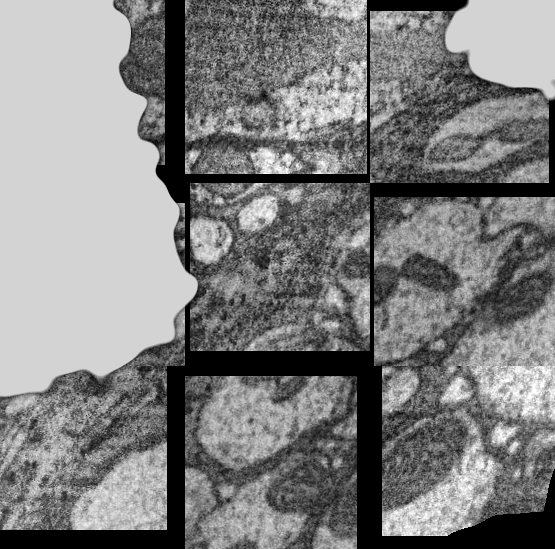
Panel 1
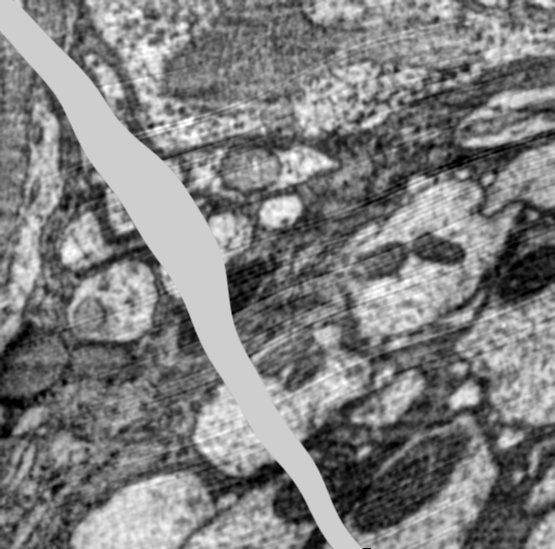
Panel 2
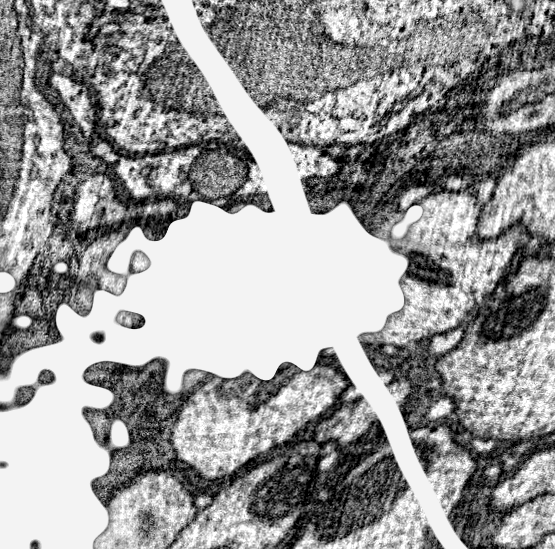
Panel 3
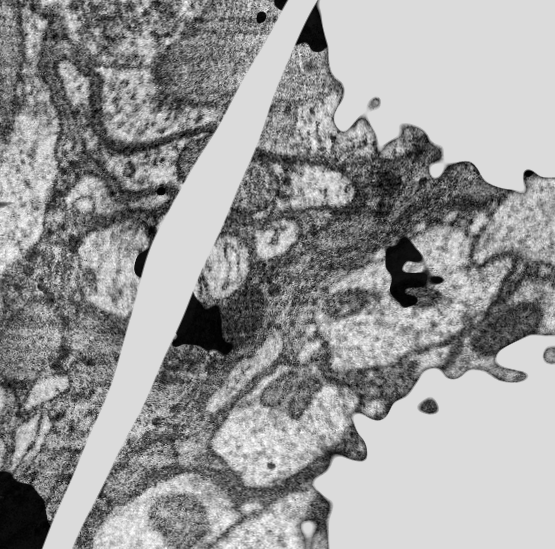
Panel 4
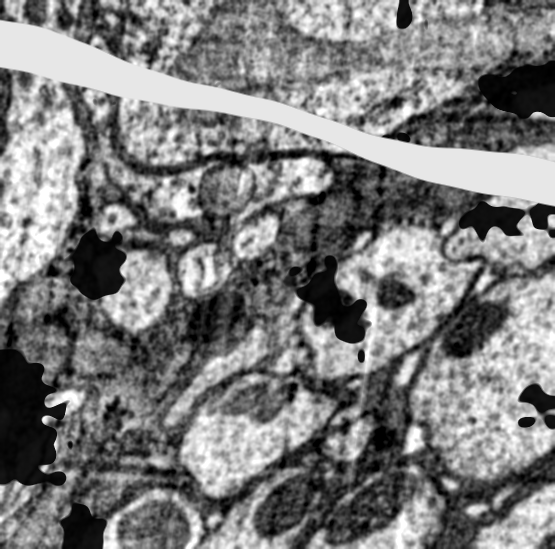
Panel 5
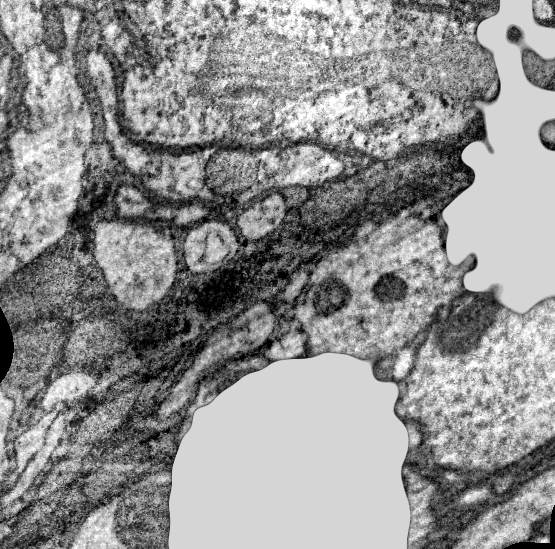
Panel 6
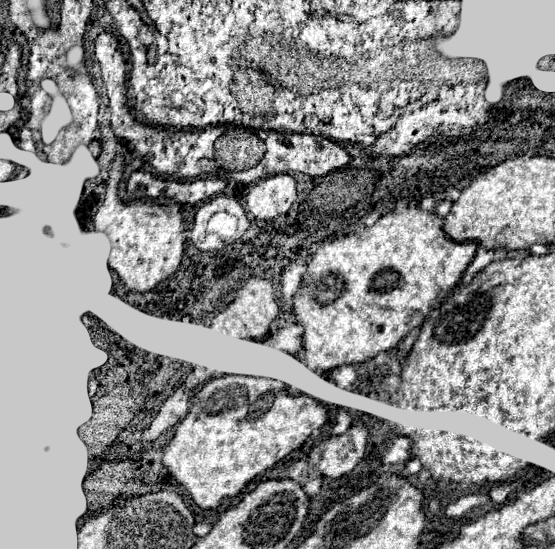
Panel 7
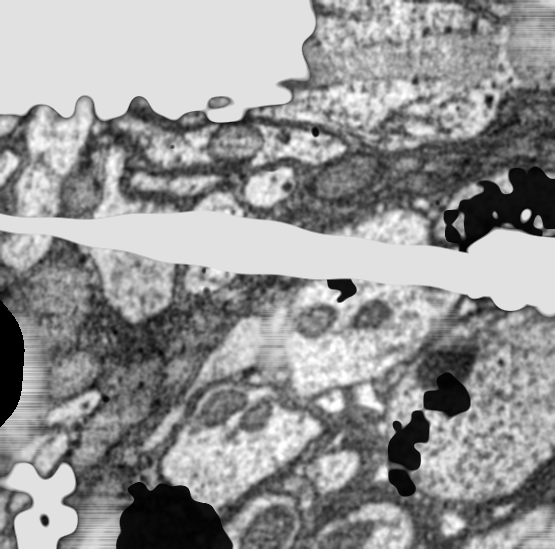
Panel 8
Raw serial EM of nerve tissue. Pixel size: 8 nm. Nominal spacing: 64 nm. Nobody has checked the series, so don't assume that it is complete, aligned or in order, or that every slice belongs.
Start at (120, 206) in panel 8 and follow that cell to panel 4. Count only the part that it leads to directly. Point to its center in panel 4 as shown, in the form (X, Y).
(116, 264)

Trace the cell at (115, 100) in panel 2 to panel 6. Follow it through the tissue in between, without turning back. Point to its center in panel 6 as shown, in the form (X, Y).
(100, 70)

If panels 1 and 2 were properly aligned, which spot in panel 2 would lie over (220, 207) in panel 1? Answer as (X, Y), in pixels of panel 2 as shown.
(240, 206)

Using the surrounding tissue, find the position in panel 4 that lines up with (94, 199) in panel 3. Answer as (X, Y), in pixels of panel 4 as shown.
(82, 203)

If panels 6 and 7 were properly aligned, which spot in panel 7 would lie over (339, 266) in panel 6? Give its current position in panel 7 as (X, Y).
(343, 254)

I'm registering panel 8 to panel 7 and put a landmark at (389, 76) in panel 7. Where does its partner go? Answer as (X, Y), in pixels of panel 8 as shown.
(387, 69)

